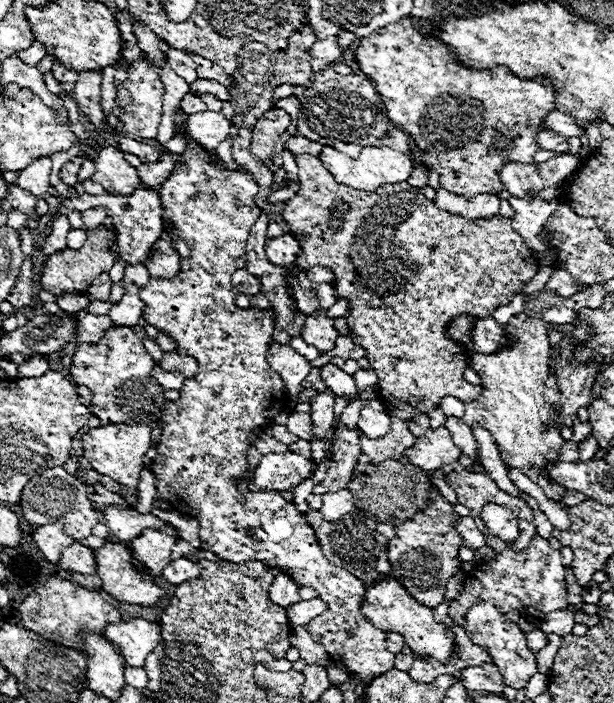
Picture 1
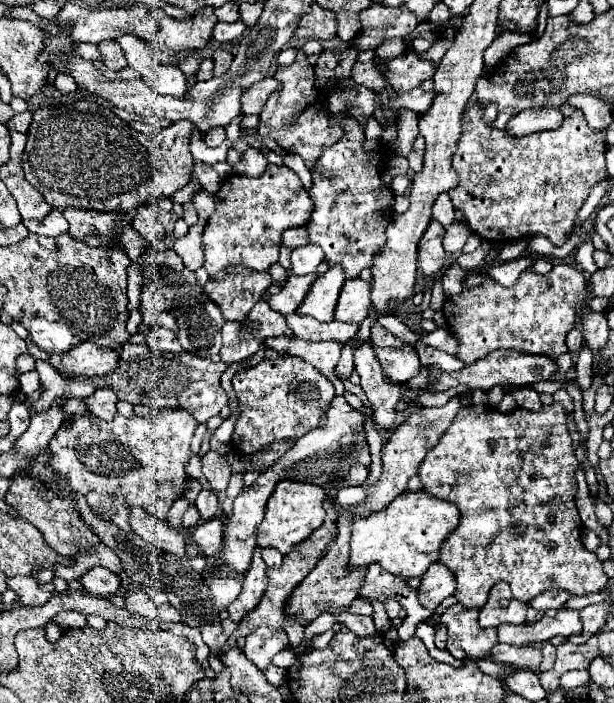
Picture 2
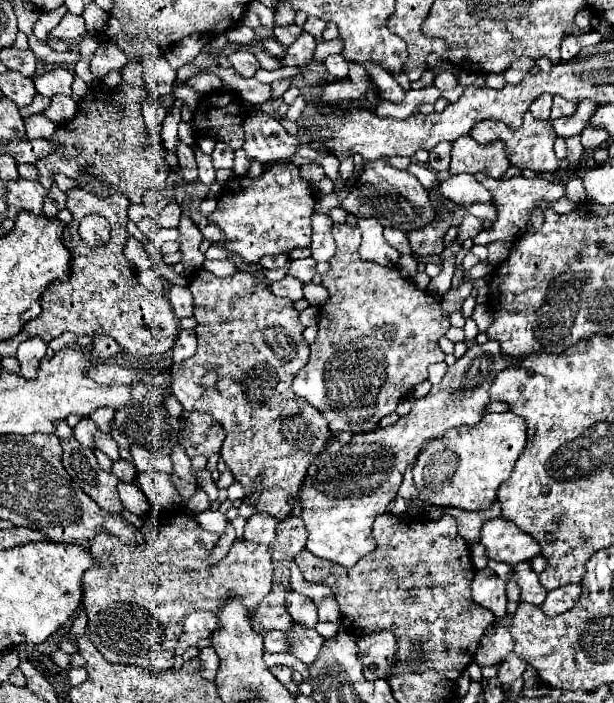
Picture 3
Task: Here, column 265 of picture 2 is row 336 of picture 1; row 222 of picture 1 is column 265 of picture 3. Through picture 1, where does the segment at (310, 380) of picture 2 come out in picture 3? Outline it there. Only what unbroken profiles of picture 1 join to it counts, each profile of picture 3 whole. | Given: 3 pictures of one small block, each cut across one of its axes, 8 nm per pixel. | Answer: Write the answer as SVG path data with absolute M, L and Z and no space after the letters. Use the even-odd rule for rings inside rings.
M198 270L188 288L194 296L194 330L198 336L198 350L190 360L172 366L172 394L184 406L184 410L202 410L224 426L226 438L220 456L234 474L234 480L244 486L246 496L260 492L260 500L254 504L256 512L268 512L282 522L294 510L288 500L298 494L310 460L314 460L314 456L326 448L326 442L332 436L324 416L306 400L298 398L290 388L294 376L310 358L308 342L302 338L304 326L298 318L300 314L290 300L272 296L268 286L248 272L236 272L232 276L218 278L212 272ZM206 372L218 372L214 388L202 388L202 376ZM258 478L260 488L254 484Z

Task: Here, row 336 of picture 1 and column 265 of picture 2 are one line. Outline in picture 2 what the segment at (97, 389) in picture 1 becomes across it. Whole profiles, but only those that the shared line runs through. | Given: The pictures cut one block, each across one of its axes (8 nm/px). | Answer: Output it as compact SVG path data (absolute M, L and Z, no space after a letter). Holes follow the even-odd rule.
M296 50L296 60L292 64L278 66L274 78L280 82L280 90L272 92L266 100L260 112L258 134L262 138L276 140L286 152L298 154L306 162L306 168L312 170L316 160L320 158L322 146L336 144L344 136L344 126L340 122L336 124L336 114L330 114L326 110L326 92L316 90L314 66L306 60L306 54L302 50Z

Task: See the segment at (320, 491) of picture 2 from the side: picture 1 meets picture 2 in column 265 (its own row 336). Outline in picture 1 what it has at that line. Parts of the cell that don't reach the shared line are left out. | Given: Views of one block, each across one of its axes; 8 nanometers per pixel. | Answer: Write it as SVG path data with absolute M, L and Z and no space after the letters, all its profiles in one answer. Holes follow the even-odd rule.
M516 314L506 328L518 338L514 346L496 354L472 354L468 360L468 366L482 378L484 390L478 400L465 405L463 420L468 425L472 421L486 428L508 468L522 470L544 488L546 498L562 502L566 488L550 484L544 472L548 464L560 460L560 448L564 444L558 430L560 418L556 410L560 408L560 390L556 386L556 376L550 372L552 346L548 342L548 332L542 320L528 318L526 314Z

